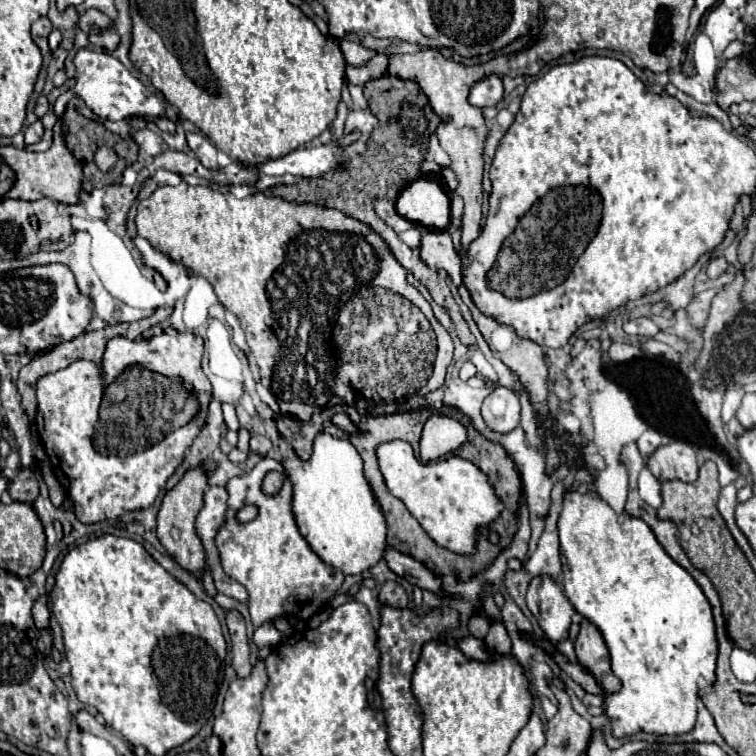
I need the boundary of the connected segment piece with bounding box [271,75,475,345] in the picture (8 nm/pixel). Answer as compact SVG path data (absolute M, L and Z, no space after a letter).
M383 75L375 81L369 81L365 85L365 99L369 109L373 111L373 115L379 119L379 127L375 129L373 137L369 139L369 149L365 155L359 155L357 159L347 163L347 169L343 169L343 173L335 173L335 177L319 177L319 181L301 181L295 185L279 185L273 187L271 193L275 197L283 197L285 201L295 201L295 203L315 203L315 205L323 205L323 207L331 207L331 209L339 209L341 213L345 213L347 217L353 217L365 225L369 225L391 249L393 257L399 261L399 265L403 265L407 271L411 271L415 275L417 281L421 281L435 303L439 303L441 307L445 307L451 315L451 321L455 323L455 333L461 339L463 345L473 345L475 337L469 331L459 305L453 301L453 295L447 287L447 281L443 277L439 277L437 271L433 271L431 267L427 267L419 255L415 257L415 253L401 243L401 239L397 237L397 233L393 229L387 229L387 225L383 225L383 221L379 221L375 217L375 211L371 209L371 201L375 199L391 199L391 197L399 197L399 193L419 177L419 165L423 161L421 157L421 141L415 143L407 143L403 137L403 129L399 125L399 117L403 111L403 105L415 105L419 109L419 115L423 115L429 125L431 119L435 121L433 111L427 105L427 97L421 93L419 85L415 81L403 81L399 77L391 77L391 75Z

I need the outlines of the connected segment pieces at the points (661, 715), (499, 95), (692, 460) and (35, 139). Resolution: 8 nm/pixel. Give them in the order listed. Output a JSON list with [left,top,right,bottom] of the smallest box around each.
[[559,493,717,739],[469,77,503,109],[647,441,697,483],[25,121,43,145]]

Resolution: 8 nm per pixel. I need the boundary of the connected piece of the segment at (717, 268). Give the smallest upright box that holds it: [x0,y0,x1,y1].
[709,257,727,279]

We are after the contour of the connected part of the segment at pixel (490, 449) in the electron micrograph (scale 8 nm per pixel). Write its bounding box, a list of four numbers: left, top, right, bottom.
[455,417,521,507]

